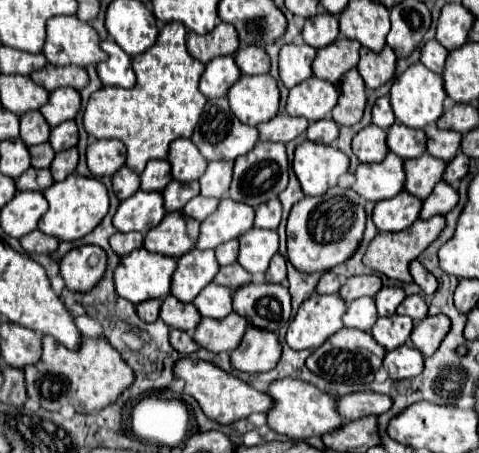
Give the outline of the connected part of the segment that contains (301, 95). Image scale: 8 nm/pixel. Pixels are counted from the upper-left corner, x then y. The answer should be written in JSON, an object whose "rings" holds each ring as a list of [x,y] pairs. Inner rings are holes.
{"rings":[[[309,77],[289,91],[287,113],[293,117],[305,117],[309,121],[319,121],[329,117],[331,109],[337,105],[339,91],[333,83]]]}

